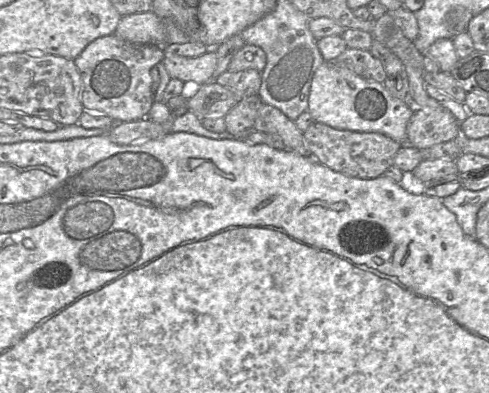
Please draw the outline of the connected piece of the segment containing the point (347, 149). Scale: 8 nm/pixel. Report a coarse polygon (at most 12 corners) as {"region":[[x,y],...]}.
{"region":[[314,122],[308,153],[346,176],[384,174],[403,145]]}

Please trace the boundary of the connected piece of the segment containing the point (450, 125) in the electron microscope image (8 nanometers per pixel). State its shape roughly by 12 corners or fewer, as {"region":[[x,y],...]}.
{"region":[[414,107],[406,144],[421,150],[455,139],[450,110]]}

